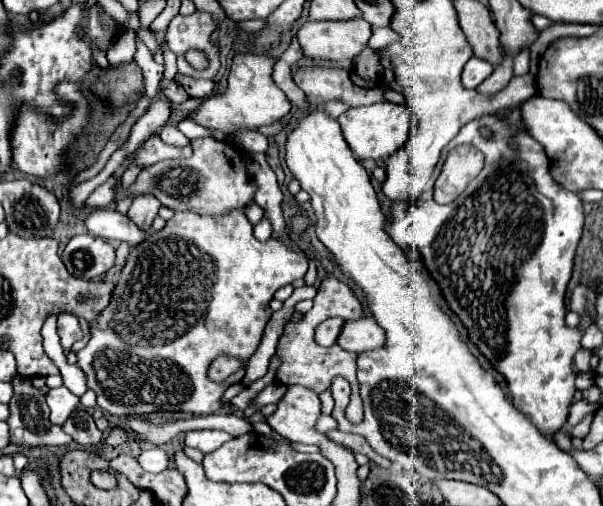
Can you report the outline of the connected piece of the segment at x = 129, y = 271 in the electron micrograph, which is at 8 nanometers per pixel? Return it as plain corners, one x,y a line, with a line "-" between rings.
232,210
224,216
176,212
164,230
150,234
150,238
130,250
108,308
90,322
90,340
76,352
76,364
84,370
88,388
96,392
100,410
108,410
108,414
118,418
160,410
182,410
196,416
214,414
220,408
224,390
234,384
230,378
228,384
208,380
208,368
214,356
232,356
244,364
240,372
246,372
246,364
258,350
262,332
272,316
270,300
274,292
296,278
304,278
306,270
308,258
296,250
290,256
284,240
274,240
272,236
266,244
258,242
242,210

